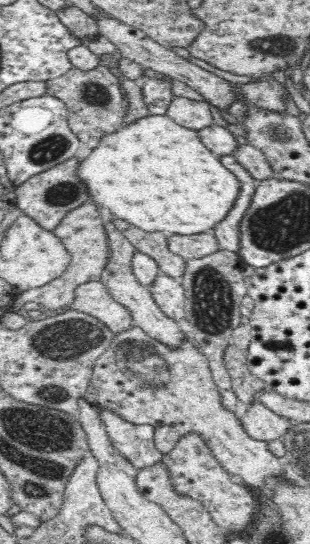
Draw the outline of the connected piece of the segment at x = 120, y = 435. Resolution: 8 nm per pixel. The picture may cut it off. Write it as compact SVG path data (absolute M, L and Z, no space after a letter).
M100 410L99 419L106 427L109 439L119 453L122 453L136 469L149 467L162 461L164 453L157 449L152 425L129 423L113 410Z

